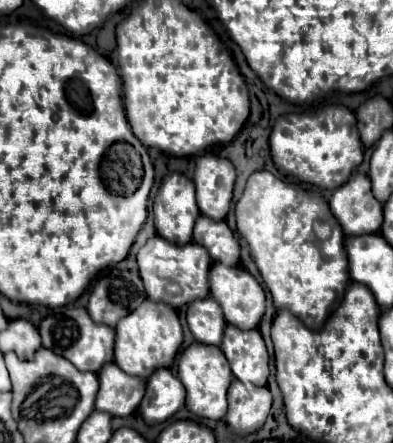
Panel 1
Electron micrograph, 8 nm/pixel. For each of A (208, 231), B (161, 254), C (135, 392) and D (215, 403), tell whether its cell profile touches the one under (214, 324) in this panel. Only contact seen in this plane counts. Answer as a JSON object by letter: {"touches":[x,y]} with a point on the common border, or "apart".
{"A":"apart","B":{"touches":[198,298]},"C":"apart","D":{"touches":[207,343]}}

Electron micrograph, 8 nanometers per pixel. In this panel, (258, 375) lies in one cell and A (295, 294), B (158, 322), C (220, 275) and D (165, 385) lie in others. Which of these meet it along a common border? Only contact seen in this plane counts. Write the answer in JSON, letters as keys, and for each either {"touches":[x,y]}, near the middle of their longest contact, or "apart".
{"A":"apart","B":"apart","C":{"touches":[241,328]},"D":"apart"}

